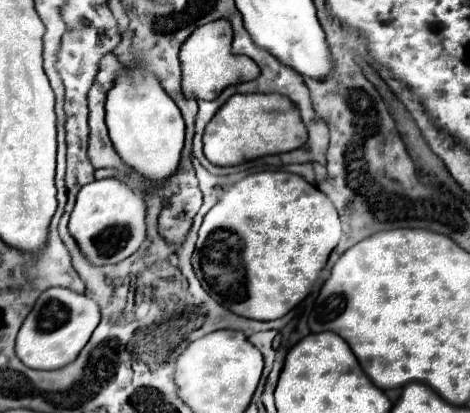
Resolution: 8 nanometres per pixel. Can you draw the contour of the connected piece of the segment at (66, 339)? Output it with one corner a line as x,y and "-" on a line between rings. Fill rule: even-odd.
50,287
38,297
34,309
20,327
16,355
32,369
62,369
78,357
98,323
100,309
92,297
66,287

